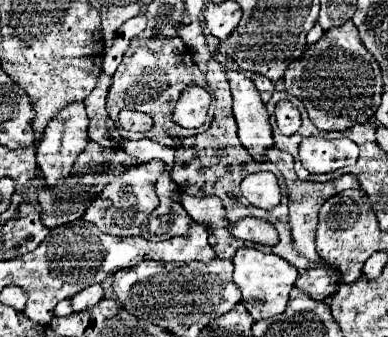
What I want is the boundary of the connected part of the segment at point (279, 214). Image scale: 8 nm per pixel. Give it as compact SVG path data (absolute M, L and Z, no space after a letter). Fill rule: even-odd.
M211 58L209 62L209 72L205 74L213 94L215 94L215 118L211 122L211 126L207 128L207 132L203 134L197 134L197 136L191 136L191 138L185 138L181 142L181 146L177 148L177 154L175 154L175 148L167 148L167 146L161 146L153 140L127 140L123 144L125 152L131 156L137 156L140 161L150 161L155 158L163 160L165 166L167 166L167 172L163 174L159 186L175 186L175 182L187 192L187 194L193 194L193 196L207 196L207 194L215 194L223 206L225 206L225 218L227 222L235 222L239 218L245 218L245 216L259 216L267 222L271 222L277 232L279 232L279 244L273 246L269 252L281 256L283 260L287 260L291 266L295 266L299 272L307 270L307 268L317 268L321 264L319 262L307 262L307 258L303 258L297 250L293 250L291 246L291 230L287 226L287 198L275 206L271 212L269 210L259 210L255 206L251 206L243 196L241 196L241 190L239 190L239 184L245 176L249 176L251 172L245 172L245 168L249 164L253 164L251 156L247 154L247 150L241 146L239 138L237 138L237 126L235 126L235 118L233 118L233 112L231 112L231 88L229 88L229 82L227 82L227 76L225 76L225 70L221 66L221 62L217 58ZM171 168L173 168L173 180L169 180L169 174L171 174Z

